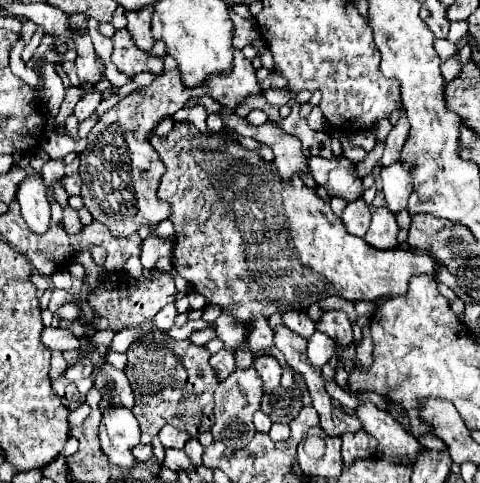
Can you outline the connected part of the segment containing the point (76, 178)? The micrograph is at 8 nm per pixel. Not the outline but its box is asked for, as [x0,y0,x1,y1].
[63,174,81,196]

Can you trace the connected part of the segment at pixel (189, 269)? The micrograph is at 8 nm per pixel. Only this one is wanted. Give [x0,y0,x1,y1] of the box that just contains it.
[151,122,437,324]

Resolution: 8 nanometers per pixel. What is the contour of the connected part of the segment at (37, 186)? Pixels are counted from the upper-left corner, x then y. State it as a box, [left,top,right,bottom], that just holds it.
[17,174,51,232]

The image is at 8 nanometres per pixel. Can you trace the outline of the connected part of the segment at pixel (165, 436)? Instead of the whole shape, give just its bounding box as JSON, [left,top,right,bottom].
[159,426,189,448]

